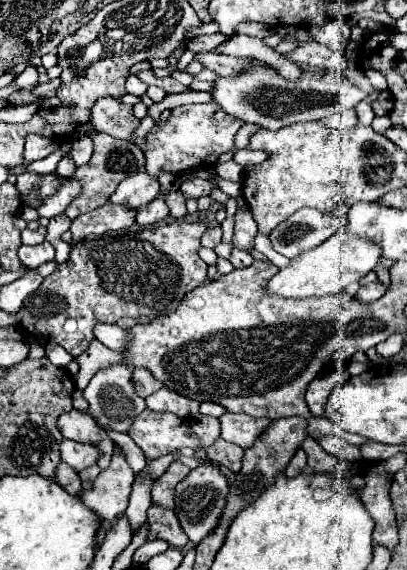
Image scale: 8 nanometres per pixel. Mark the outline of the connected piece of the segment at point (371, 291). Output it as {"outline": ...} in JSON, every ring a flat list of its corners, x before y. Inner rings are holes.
{"outline":[[372,282,372,284,366,284,366,286,362,286,360,290,358,290,358,300,360,302,364,302,364,304,370,304,370,302,374,302,374,300,378,300,380,296,384,296,384,292,386,292,386,286,382,284,382,282]]}

